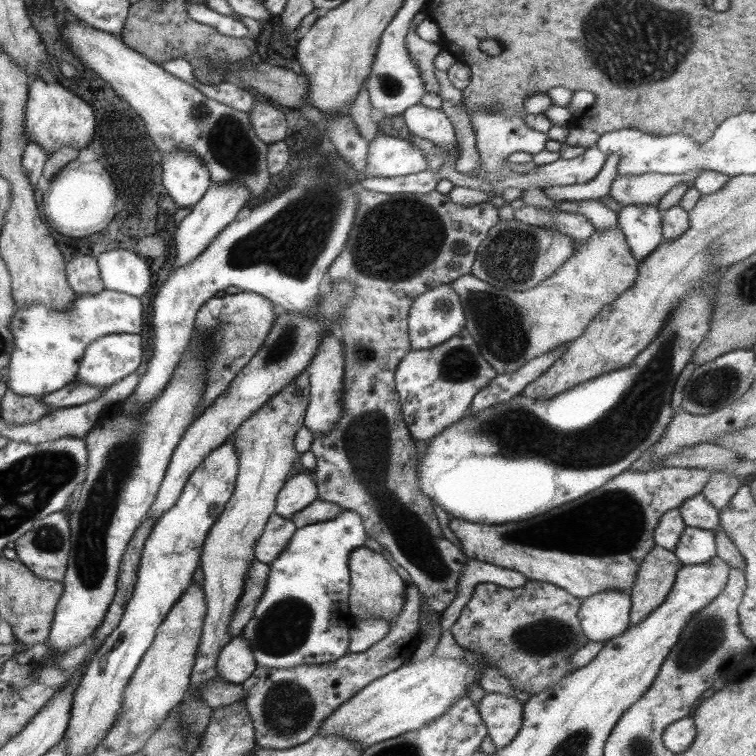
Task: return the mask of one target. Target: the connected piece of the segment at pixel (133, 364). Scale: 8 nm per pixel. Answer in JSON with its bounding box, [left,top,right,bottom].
[73,334,141,387]

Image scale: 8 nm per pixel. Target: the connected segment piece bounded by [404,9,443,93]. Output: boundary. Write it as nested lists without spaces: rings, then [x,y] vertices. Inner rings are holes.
[[[420,9],[415,13],[415,17],[409,21],[408,33],[404,38],[405,48],[407,49],[411,60],[413,60],[421,71],[426,92],[437,93],[439,87],[437,85],[437,80],[433,76],[433,59],[434,56],[443,49],[442,44],[421,40],[414,31],[417,24],[426,18],[425,12]]]

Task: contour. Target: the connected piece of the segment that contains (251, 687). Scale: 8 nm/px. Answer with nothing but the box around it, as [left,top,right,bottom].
[240,581,420,750]

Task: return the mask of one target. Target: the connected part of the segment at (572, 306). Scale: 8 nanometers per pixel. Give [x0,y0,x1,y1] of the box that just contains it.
[451,228,638,375]

